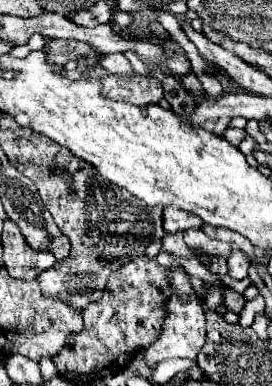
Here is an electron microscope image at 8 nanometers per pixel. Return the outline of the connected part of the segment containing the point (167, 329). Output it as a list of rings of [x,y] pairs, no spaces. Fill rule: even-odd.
[[[176,270],[178,274],[174,274],[174,280],[170,284],[172,288],[172,298],[170,302],[166,304],[168,306],[168,316],[164,320],[164,326],[162,326],[162,336],[144,350],[144,360],[146,364],[154,370],[156,364],[160,360],[166,360],[170,356],[180,356],[180,358],[188,358],[188,360],[196,360],[200,348],[204,346],[206,342],[206,332],[204,332],[204,314],[202,314],[202,306],[200,306],[200,298],[196,296],[192,284],[190,284],[190,278],[186,274],[180,274],[180,270]]]

